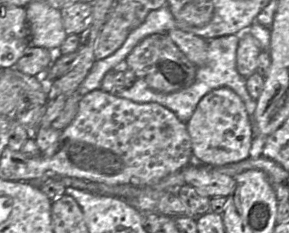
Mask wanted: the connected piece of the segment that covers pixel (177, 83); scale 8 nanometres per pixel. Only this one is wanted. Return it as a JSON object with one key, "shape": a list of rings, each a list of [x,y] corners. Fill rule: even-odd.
{"shape":[[[152,34],[144,38],[129,53],[124,61],[124,70],[132,70],[137,78],[143,79],[153,90],[172,93],[193,84],[197,66],[177,47],[167,34]]]}

